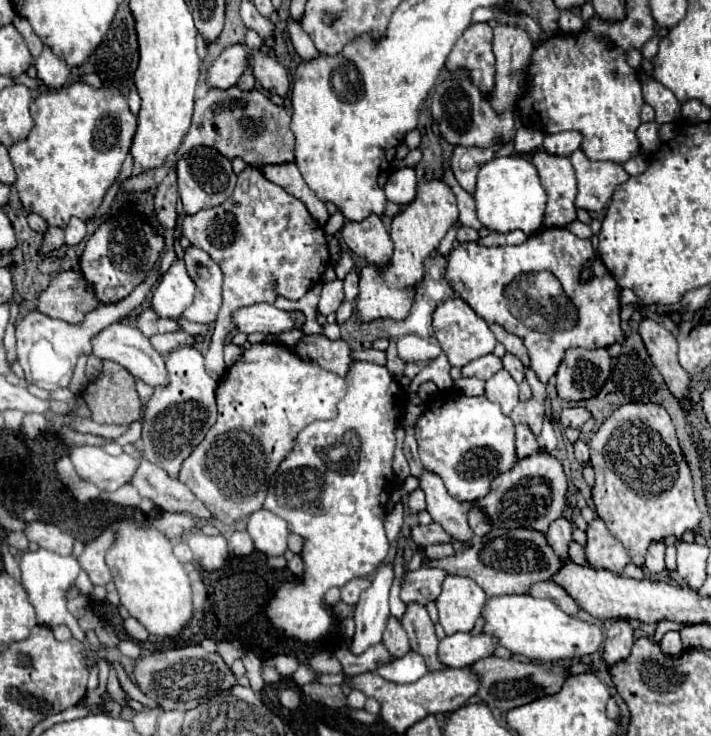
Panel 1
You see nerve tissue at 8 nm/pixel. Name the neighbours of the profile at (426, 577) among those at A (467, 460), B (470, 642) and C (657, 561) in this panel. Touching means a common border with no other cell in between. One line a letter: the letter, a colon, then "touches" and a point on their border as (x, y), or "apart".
A: apart
B: apart
C: apart

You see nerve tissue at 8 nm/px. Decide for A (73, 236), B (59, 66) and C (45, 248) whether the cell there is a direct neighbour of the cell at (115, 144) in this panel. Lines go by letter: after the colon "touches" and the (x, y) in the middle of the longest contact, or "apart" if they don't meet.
A: touches (75, 217)
B: touches (55, 88)
C: touches (56, 226)

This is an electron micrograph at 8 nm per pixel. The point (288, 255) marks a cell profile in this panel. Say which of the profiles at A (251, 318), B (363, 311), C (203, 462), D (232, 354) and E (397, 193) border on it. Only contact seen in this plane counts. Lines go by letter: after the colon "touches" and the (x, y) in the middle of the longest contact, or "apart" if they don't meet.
A: touches (242, 308)
B: apart
C: touches (223, 374)
D: touches (222, 353)
E: apart

